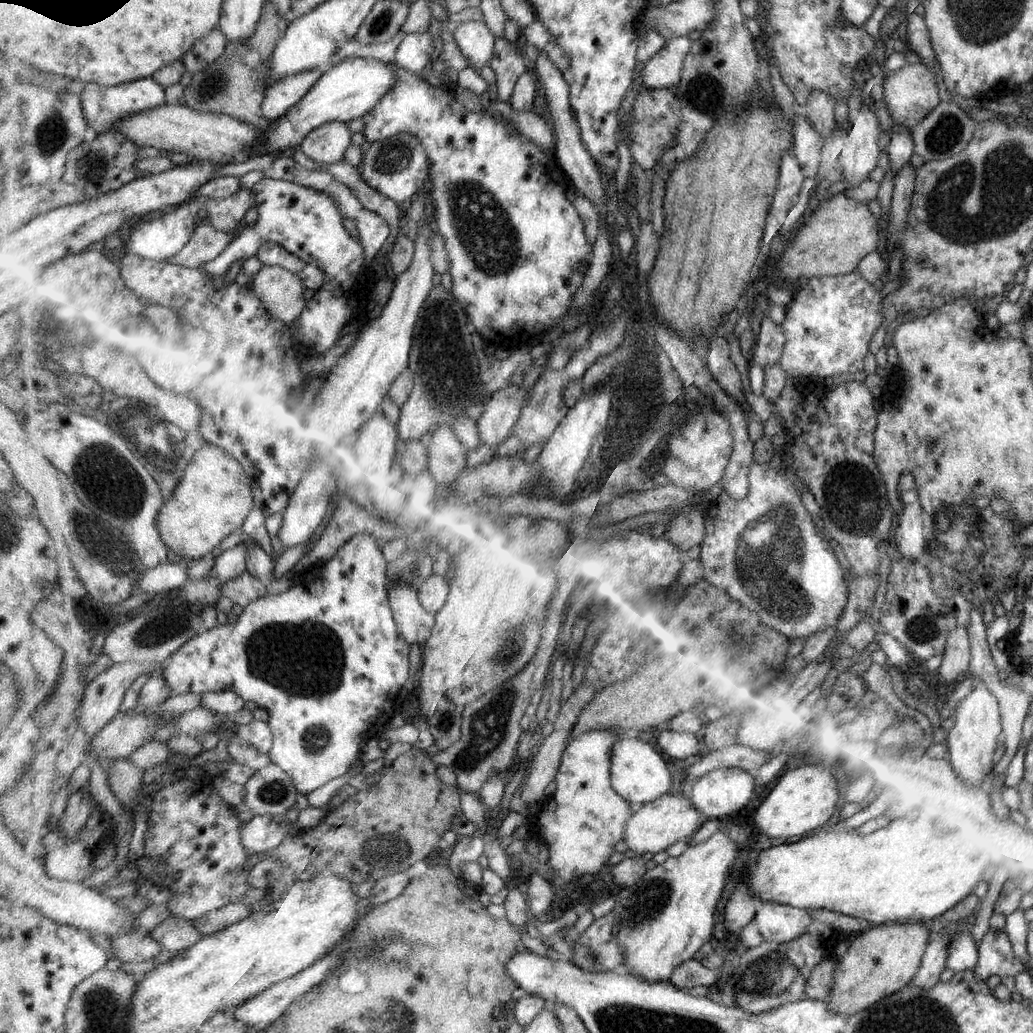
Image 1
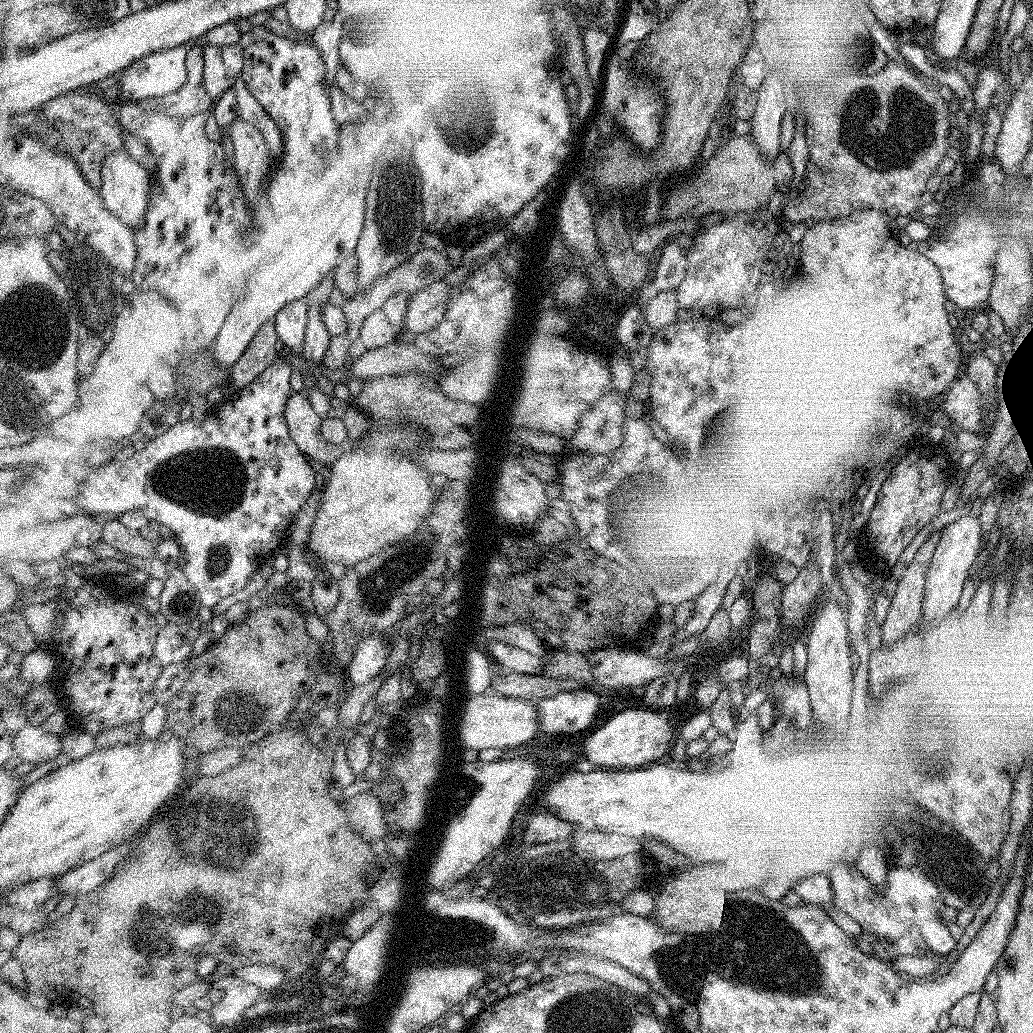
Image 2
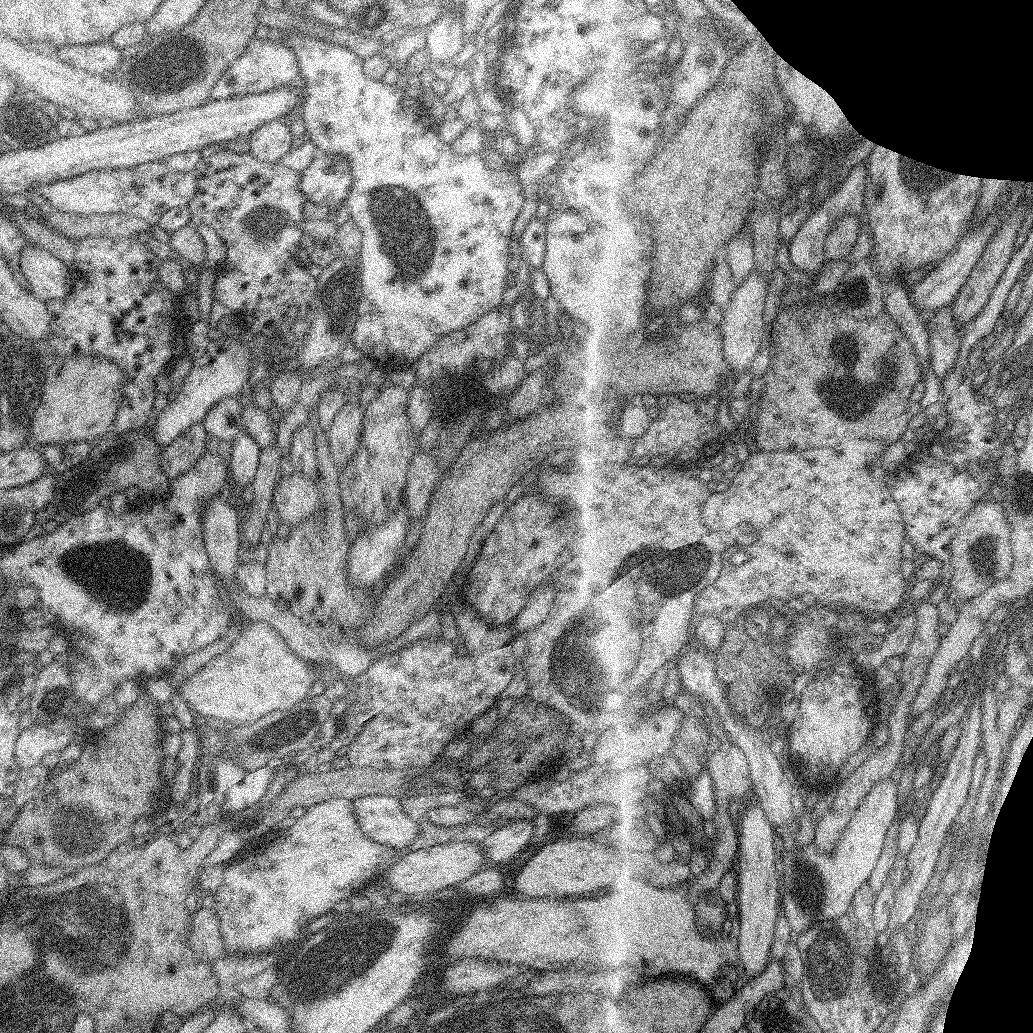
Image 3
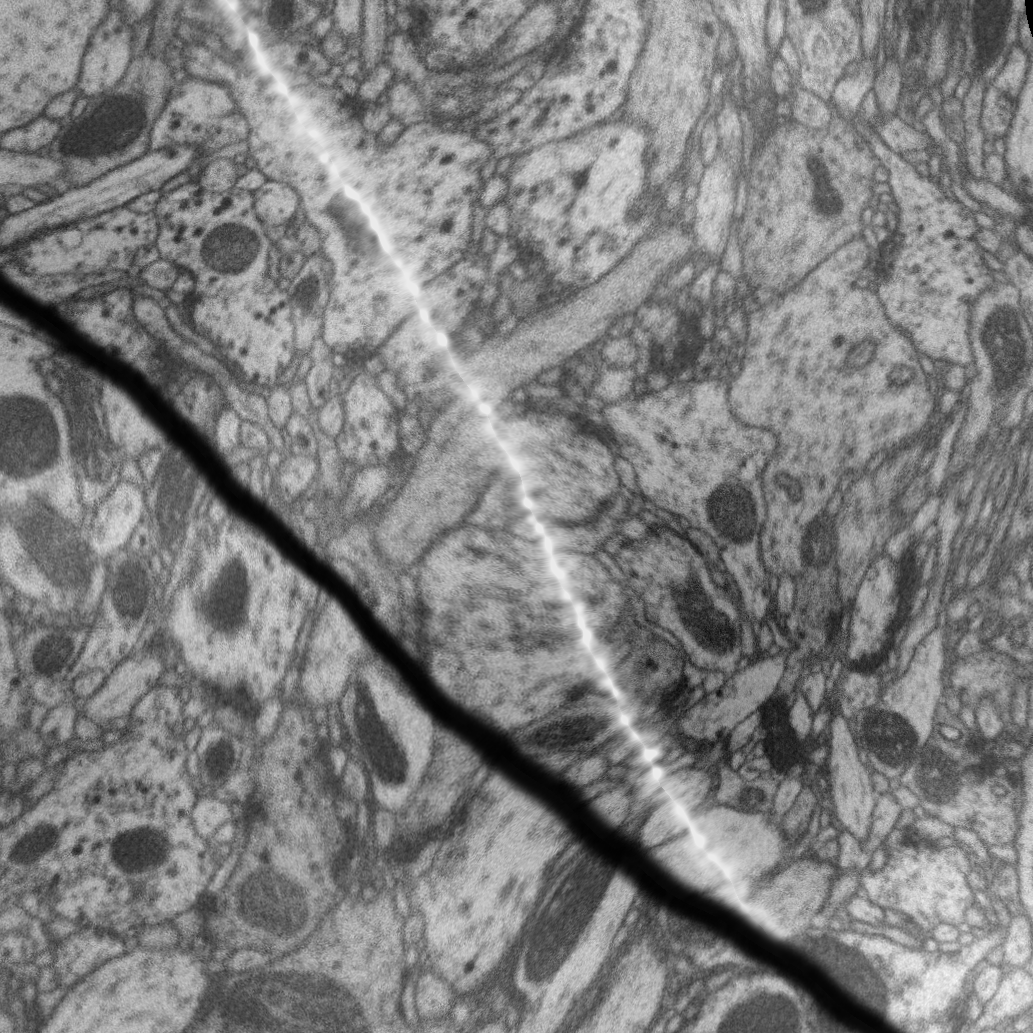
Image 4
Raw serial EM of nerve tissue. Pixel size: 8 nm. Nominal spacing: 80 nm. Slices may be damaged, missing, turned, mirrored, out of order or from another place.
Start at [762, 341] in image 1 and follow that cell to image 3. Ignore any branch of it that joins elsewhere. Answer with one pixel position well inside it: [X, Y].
[635, 422]

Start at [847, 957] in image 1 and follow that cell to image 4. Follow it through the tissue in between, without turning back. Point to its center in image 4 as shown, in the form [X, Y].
[778, 911]

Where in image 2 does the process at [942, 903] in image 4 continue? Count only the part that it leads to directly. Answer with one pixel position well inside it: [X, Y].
[895, 920]

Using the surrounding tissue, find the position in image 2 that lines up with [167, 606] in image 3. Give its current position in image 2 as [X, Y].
[261, 485]

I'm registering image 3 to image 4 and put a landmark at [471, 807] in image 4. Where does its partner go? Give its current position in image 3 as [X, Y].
[278, 835]

